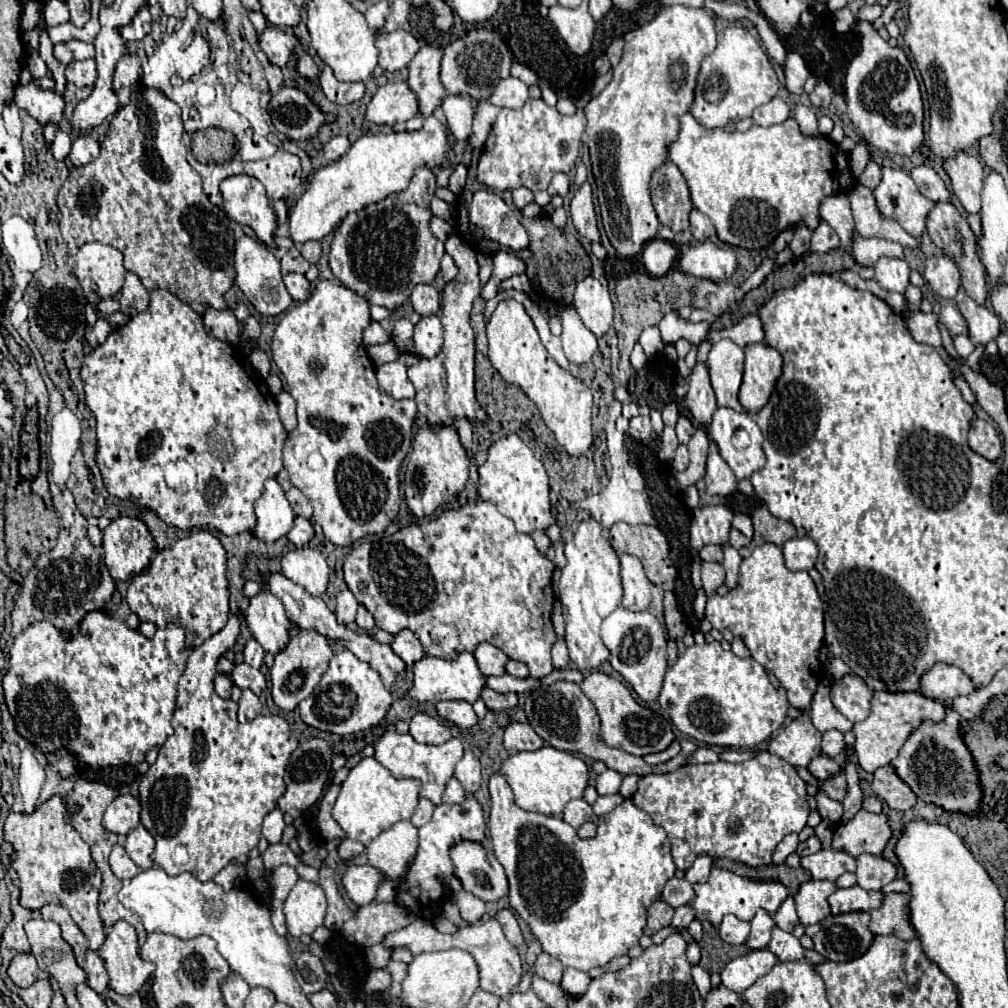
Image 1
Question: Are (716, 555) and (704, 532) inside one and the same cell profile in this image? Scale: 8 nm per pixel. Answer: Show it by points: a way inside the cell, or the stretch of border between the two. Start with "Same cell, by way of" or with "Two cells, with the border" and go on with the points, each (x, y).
Two cells, with the border (699, 554), (700, 549), (702, 549), (704, 545), (716, 544), (722, 546)

